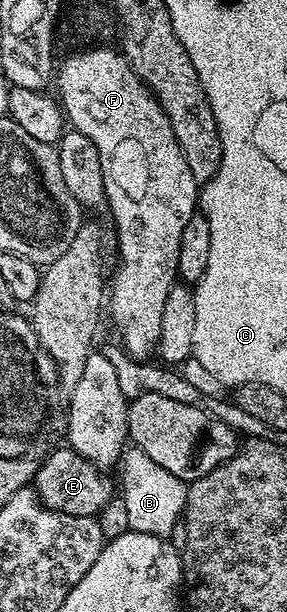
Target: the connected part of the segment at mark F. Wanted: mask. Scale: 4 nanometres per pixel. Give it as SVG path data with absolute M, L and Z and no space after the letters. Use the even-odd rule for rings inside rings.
M93 47L90 51L77 51L73 56L70 57L69 60L66 61L65 64L60 64L59 70L55 75L55 87L57 85L56 94L59 96L59 102L63 108L63 114L71 124L72 130L78 131L79 133L83 133L83 137L87 137L93 144L95 145L95 149L99 153L99 165L103 169L103 185L105 186L105 203L107 204L107 208L109 207L109 211L113 214L113 223L117 226L117 251L121 254L121 268L118 269L117 272L114 273L113 279L111 275L111 282L107 287L107 315L113 318L113 323L117 326L117 335L121 340L119 340L120 346L123 348L126 355L129 355L133 359L138 359L140 361L145 361L150 358L157 350L157 342L159 341L159 325L163 322L163 305L167 302L167 293L171 293L171 289L173 288L173 284L178 282L179 276L177 273L177 262L179 261L179 237L183 237L183 229L187 225L187 221L191 221L191 217L198 210L199 207L199 185L195 181L195 177L191 177L191 169L187 169L187 161L183 161L183 153L179 149L179 141L175 141L175 133L171 129L171 125L169 124L169 116L165 114L163 108L158 105L157 98L153 96L152 91L149 90L148 87L145 86L144 79L140 79L137 74L131 69L131 65L128 61L125 60L125 56L121 54L120 50L113 49L113 51L108 51L105 47Z

